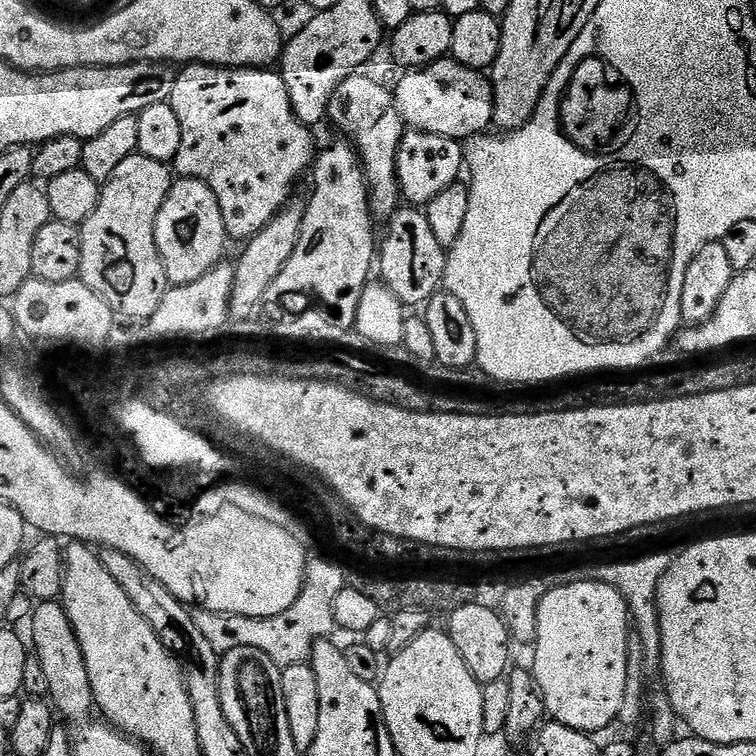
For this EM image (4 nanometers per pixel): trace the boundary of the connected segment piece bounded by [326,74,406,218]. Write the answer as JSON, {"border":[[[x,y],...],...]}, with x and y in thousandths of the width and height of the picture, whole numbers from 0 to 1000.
{"border":[[[481,98],[460,101],[447,114],[447,119],[442,119],[442,124],[434,136],[431,153],[435,160],[439,157],[442,168],[451,169],[456,175],[451,176],[464,187],[471,202],[476,205],[476,216],[481,218],[481,233],[487,238],[487,262],[493,287],[503,288],[503,286],[508,286],[507,288],[517,288],[525,280],[526,271],[532,265],[529,249],[524,243],[524,205],[526,204],[529,184],[537,173],[537,165],[529,153],[522,126],[515,118],[512,122],[500,107],[476,99]]]}

